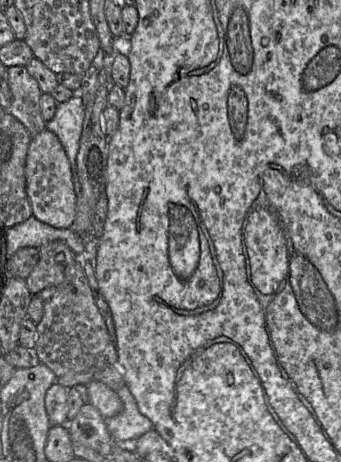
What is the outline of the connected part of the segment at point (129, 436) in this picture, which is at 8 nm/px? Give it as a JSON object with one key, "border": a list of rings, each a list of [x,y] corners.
{"border":[[[127,385],[121,387],[117,393],[123,409],[116,416],[105,418],[105,423],[115,444],[133,444],[140,436],[154,429],[154,426],[152,421],[140,412]]]}

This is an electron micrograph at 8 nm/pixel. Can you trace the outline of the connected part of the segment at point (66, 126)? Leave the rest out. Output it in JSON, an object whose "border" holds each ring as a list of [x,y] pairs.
{"border":[[[76,93],[68,101],[58,103],[54,117],[46,122],[46,129],[57,135],[69,159],[76,197],[80,195],[81,190],[76,158],[84,117],[85,105],[80,94]]]}

